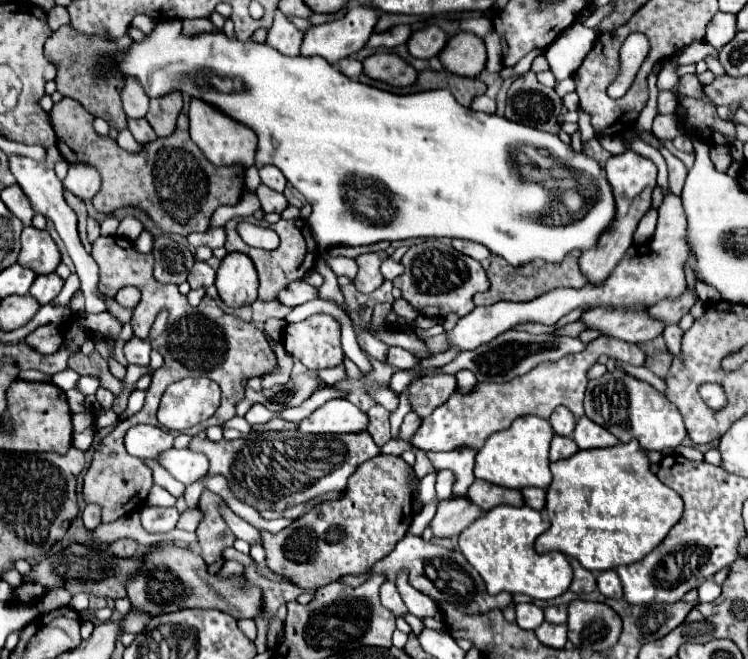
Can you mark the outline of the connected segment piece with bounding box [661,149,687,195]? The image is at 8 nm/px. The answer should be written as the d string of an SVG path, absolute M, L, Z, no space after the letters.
M661 149L661 155L665 157L667 167L669 167L669 189L675 195L679 195L681 193L681 187L685 183L685 177L687 177L687 167L673 153L669 153L667 149Z

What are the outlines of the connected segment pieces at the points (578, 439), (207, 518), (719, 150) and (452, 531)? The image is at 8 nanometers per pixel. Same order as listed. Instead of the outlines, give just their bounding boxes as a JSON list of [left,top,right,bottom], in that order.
[[573,417,621,449],[197,489,235,565],[711,147,731,171],[431,497,481,537]]

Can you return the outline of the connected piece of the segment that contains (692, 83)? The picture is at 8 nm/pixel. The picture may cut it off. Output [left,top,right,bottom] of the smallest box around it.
[673,75,705,99]

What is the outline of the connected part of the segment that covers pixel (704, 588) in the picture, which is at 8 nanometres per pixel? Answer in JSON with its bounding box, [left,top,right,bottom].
[697,579,721,603]

